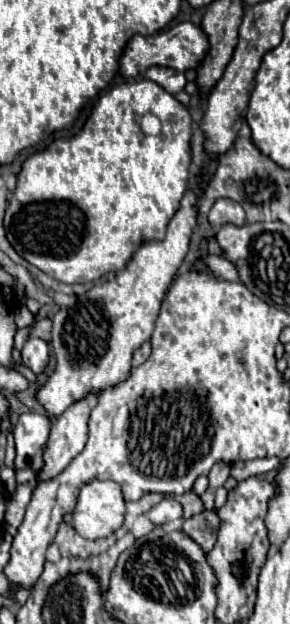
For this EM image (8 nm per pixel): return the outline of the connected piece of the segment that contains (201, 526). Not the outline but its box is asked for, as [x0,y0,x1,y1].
[183,511,219,553]

